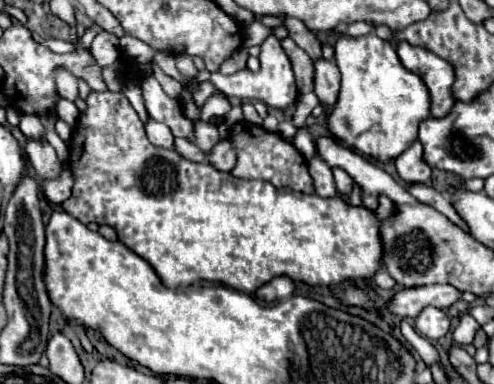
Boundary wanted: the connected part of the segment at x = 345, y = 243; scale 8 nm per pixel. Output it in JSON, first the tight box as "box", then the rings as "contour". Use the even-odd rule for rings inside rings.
{"box":[63,91,395,293],"contour":[[[91,91],[91,95],[87,97],[87,111],[79,115],[77,121],[77,129],[73,133],[71,145],[69,145],[69,167],[73,171],[75,177],[75,185],[73,185],[73,195],[71,199],[67,199],[63,203],[63,209],[73,215],[75,219],[79,219],[81,223],[99,223],[99,225],[109,225],[117,231],[119,241],[123,245],[127,245],[131,251],[135,251],[139,257],[143,257],[147,263],[151,263],[151,267],[157,271],[157,275],[161,277],[161,281],[169,287],[187,287],[199,279],[205,281],[217,281],[223,283],[227,287],[233,287],[237,291],[243,293],[255,293],[261,285],[265,285],[269,279],[277,277],[277,275],[287,275],[297,283],[307,283],[307,285],[335,285],[335,283],[343,283],[343,281],[365,281],[365,279],[373,279],[375,273],[383,267],[383,239],[381,239],[381,227],[387,219],[391,219],[395,215],[395,203],[387,197],[387,195],[379,195],[377,199],[377,207],[369,209],[369,207],[355,207],[351,205],[347,199],[343,199],[341,195],[335,197],[319,197],[319,195],[307,195],[307,193],[297,193],[289,187],[277,189],[275,185],[271,185],[269,181],[257,181],[257,179],[237,179],[231,173],[223,173],[217,171],[211,163],[203,161],[203,163],[191,163],[187,159],[183,159],[175,149],[161,149],[161,147],[153,147],[145,135],[145,127],[139,121],[135,109],[129,105],[127,97],[123,93],[111,93],[111,91],[103,91],[103,93],[95,93]]]}

